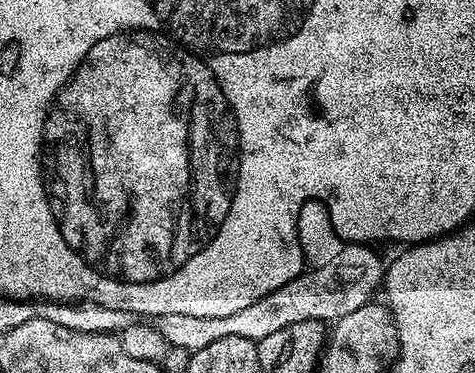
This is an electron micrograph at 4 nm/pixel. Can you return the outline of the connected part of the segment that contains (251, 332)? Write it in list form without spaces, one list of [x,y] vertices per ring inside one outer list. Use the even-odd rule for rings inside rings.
[[[310,200],[303,204],[303,208],[297,217],[297,232],[301,235],[301,251],[305,254],[306,263],[313,262],[317,267],[306,269],[295,280],[283,284],[275,292],[263,296],[263,300],[255,300],[243,312],[234,312],[231,316],[179,316],[178,314],[156,315],[155,325],[159,332],[168,340],[170,346],[187,348],[189,351],[207,348],[207,344],[213,344],[215,340],[221,340],[223,336],[243,336],[252,342],[261,342],[271,332],[279,332],[279,328],[287,328],[291,324],[299,324],[303,320],[315,320],[326,324],[332,323],[338,318],[347,316],[347,312],[355,312],[355,308],[363,308],[374,297],[373,294],[383,286],[383,262],[376,254],[374,247],[369,244],[346,244],[339,235],[333,231],[333,225],[329,219],[329,213],[323,203]]]

